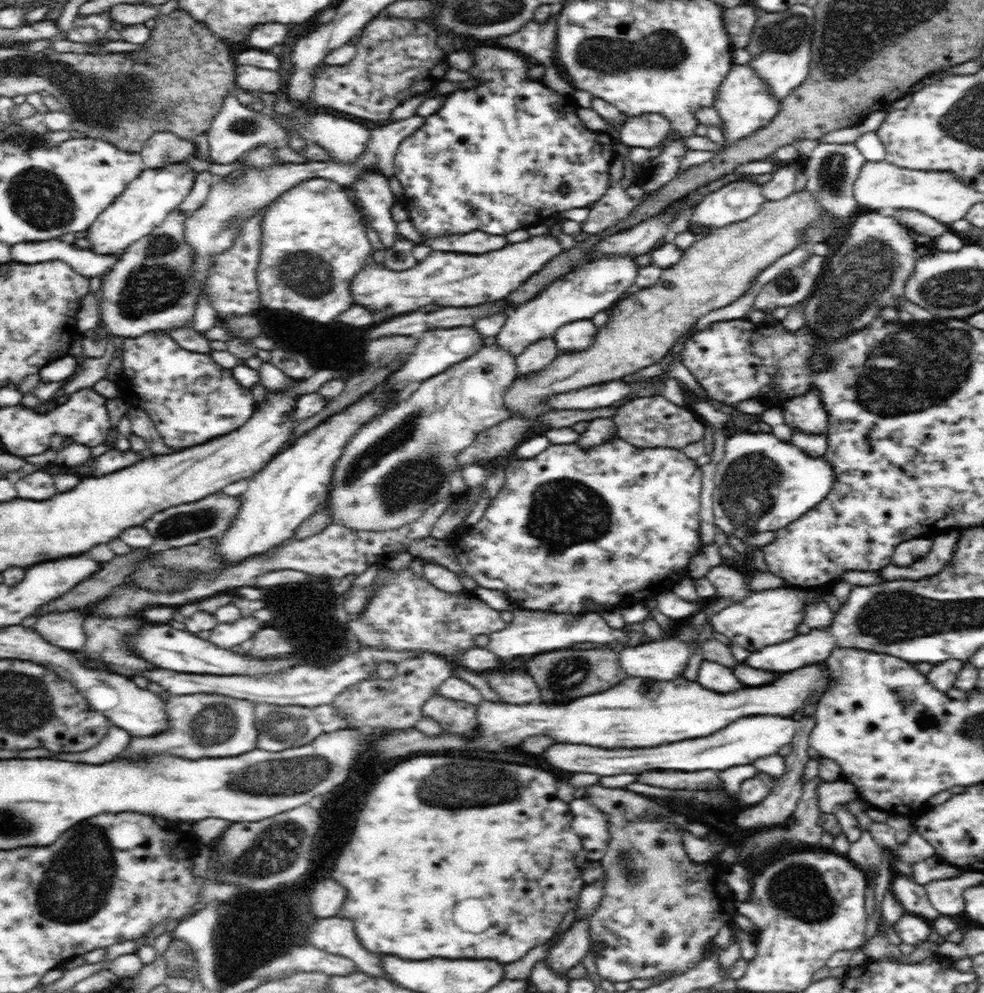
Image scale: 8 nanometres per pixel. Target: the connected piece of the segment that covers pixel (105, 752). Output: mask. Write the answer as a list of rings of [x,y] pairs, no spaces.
[[[110,724],[102,740],[88,750],[78,751],[76,754],[58,754],[58,760],[68,760],[68,762],[110,762],[128,746],[130,734],[124,732],[119,726]]]

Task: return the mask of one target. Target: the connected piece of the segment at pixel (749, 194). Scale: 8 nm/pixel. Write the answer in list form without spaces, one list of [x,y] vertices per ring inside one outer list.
[[[732,182],[717,192],[709,193],[696,204],[689,222],[712,233],[751,218],[763,202],[761,187],[751,182]]]

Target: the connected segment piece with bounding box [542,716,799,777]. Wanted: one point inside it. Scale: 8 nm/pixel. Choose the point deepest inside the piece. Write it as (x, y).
(749, 738)

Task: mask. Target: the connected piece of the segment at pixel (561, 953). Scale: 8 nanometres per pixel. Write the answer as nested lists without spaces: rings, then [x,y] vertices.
[[[576,918],[560,940],[552,946],[547,962],[552,964],[552,972],[563,976],[564,971],[576,966],[584,958],[590,946],[589,918]]]

